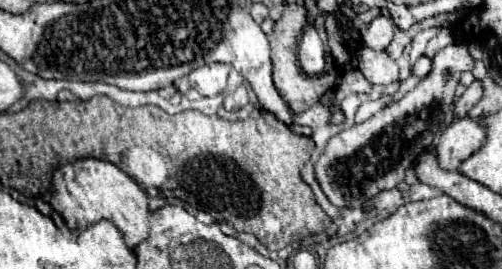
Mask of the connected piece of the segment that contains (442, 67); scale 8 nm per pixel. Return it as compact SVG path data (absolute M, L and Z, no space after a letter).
M455 43L433 57L433 69L419 85L399 101L389 103L361 125L353 125L333 135L315 163L315 179L335 207L361 207L385 189L393 189L405 179L405 171L425 153L437 131L453 117L455 89L463 71L473 69L473 57L465 45Z

